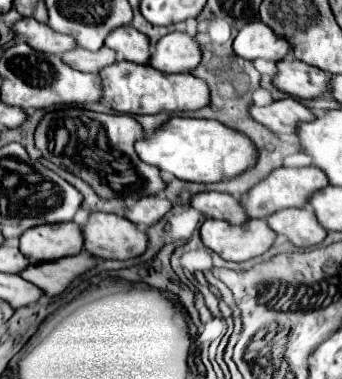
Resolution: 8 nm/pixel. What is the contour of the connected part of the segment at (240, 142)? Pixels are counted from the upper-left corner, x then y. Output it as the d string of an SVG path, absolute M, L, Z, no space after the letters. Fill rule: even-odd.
M170 118L166 124L156 128L150 136L144 136L134 144L136 154L160 170L174 174L186 182L220 182L234 178L248 170L256 162L254 144L240 132L226 128L216 120L196 118Z

